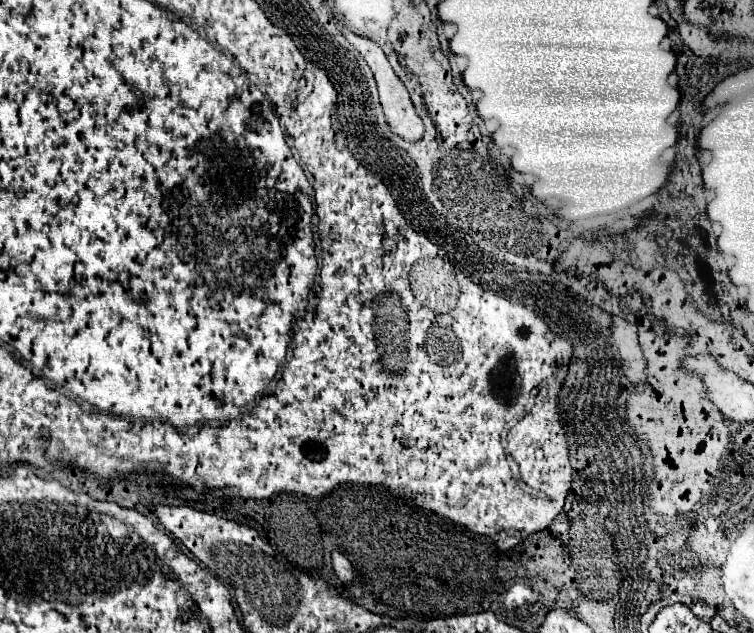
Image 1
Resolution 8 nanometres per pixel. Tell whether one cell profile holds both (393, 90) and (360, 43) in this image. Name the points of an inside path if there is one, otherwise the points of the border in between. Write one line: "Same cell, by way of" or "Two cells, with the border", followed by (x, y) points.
Same cell, by way of (375, 50)

